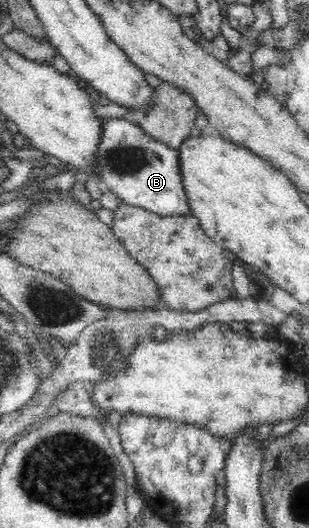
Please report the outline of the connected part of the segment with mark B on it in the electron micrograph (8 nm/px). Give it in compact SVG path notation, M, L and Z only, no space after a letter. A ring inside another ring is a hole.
M112 118L112 119L102 119L102 122L104 123L103 125L103 135L101 135L101 145L99 145L99 155L101 157L98 158L98 161L96 163L96 173L95 176L90 176L90 177L95 177L99 183L101 183L102 188L108 188L111 192L116 194L122 202L125 202L125 204L133 205L133 206L139 206L145 208L147 211L151 211L152 213L157 213L158 215L163 215L163 216L169 216L169 215L186 215L190 214L191 208L189 208L189 200L187 200L187 192L185 192L185 188L183 188L183 176L181 176L181 162L179 162L179 150L171 147L167 147L167 144L160 142L159 140L155 140L155 138L148 136L147 133L145 133L145 130L141 128L141 126L137 126L137 124L133 123L133 121L129 121L129 119L122 119L122 118Z

